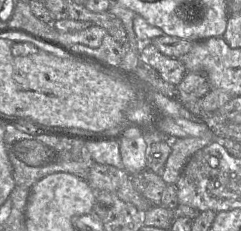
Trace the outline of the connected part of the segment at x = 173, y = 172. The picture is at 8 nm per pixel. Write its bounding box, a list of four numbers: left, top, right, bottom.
[162,134,214,184]

